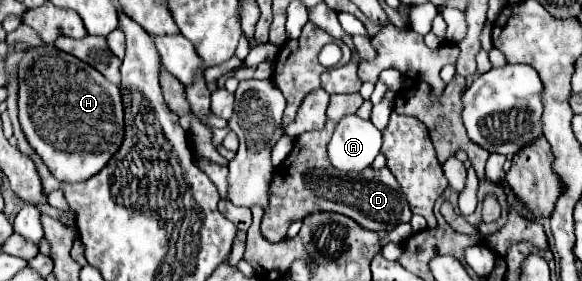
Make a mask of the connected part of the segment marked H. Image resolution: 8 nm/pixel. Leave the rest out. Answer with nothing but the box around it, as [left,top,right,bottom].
[18,45,126,183]

